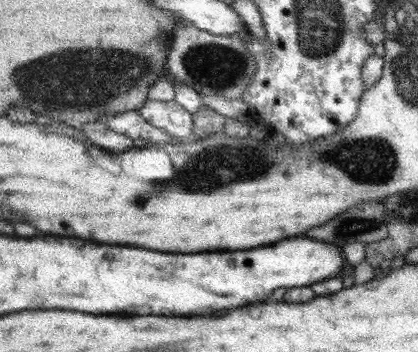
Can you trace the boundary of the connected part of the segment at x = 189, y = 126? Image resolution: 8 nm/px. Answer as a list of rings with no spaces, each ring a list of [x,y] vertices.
[[[175,99],[171,101],[146,100],[139,113],[154,126],[168,131],[178,142],[191,139],[193,129],[192,113],[180,106]]]

